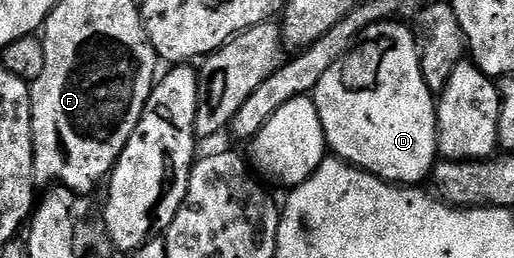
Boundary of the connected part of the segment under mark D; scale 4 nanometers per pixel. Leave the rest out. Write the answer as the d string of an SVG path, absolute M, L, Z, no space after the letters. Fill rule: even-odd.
M390 20L377 22L373 26L367 27L363 35L364 40L358 41L353 49L348 50L339 60L335 60L335 64L331 64L331 68L327 68L327 72L323 72L319 84L311 92L311 100L319 112L319 120L323 124L326 147L341 161L349 163L350 166L357 166L361 170L366 170L367 173L373 174L377 178L382 178L384 182L421 184L424 178L426 181L432 175L433 167L439 158L437 149L437 103L434 91L430 90L428 84L423 80L414 31L410 27L408 30L407 27L400 26L399 23L400 21Z

